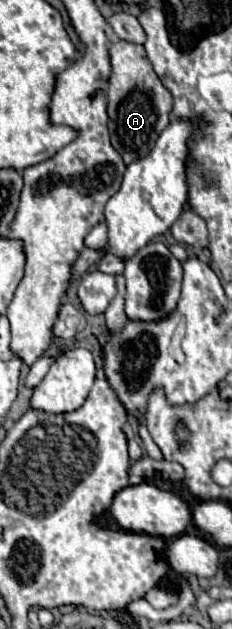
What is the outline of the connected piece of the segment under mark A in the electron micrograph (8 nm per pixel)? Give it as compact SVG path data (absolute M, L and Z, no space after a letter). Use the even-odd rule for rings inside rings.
M117 41L111 45L109 55L111 55L111 71L113 71L113 75L109 77L109 87L107 87L107 113L109 113L111 143L121 153L125 163L133 163L133 161L145 157L153 149L159 133L169 125L169 113L173 109L173 95L161 83L161 79L155 75L153 65L149 63L149 59L145 55L143 45L129 43L129 41Z

